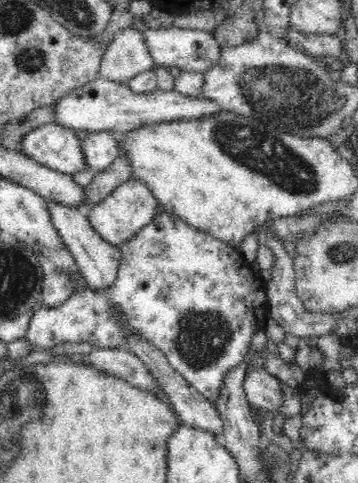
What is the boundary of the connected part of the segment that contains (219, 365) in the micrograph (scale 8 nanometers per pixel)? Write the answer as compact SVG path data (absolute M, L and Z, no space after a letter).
M162 211L155 216L153 221L150 221L146 227L144 227L134 240L125 242L122 246L115 246L117 251L121 253L122 259L120 259L120 267L118 267L118 274L115 283L104 290L95 290L90 287L86 287L84 290L70 295L64 303L53 308L40 308L36 312L33 312L33 316L30 319L28 329L24 335L24 338L29 341L31 347L38 350L46 350L56 345L62 345L63 343L88 343L92 344L97 349L110 349L119 350L126 349L127 341L124 340L126 334L122 332L122 328L118 326L118 322L113 318L113 311L119 311L121 317L127 321L127 325L131 327L139 337L150 341L150 344L159 350L168 360L171 368L182 377L187 379L188 385L197 389L209 402L216 404L216 401L220 399L220 391L222 391L222 385L224 385L224 377L228 375L228 371L232 371L234 367L238 367L242 361L248 362L249 348L252 347L252 335L258 330L262 330L266 325L266 319L270 314L270 304L268 304L268 296L266 296L265 280L257 274L257 269L248 264L248 262L242 256L239 249L230 246L228 243L207 234L205 231L196 230L194 227L188 226L182 219L176 218L172 213Z

